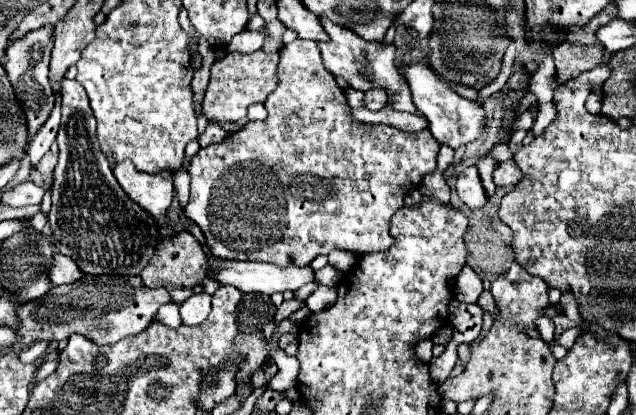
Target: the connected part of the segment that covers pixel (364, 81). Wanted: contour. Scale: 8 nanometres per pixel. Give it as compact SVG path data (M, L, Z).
M321 20L325 32L329 34L331 42L329 44L319 44L319 48L323 50L321 56L325 60L325 68L329 68L329 72L333 76L341 76L343 80L349 82L351 88L367 92L371 88L381 88L387 92L389 98L389 106L397 108L401 112L415 112L419 114L419 110L415 108L415 104L411 102L411 92L407 82L403 80L399 68L393 64L395 58L395 46L389 44L369 44L365 40L361 40L355 32L349 32L337 24L329 24L327 20Z

